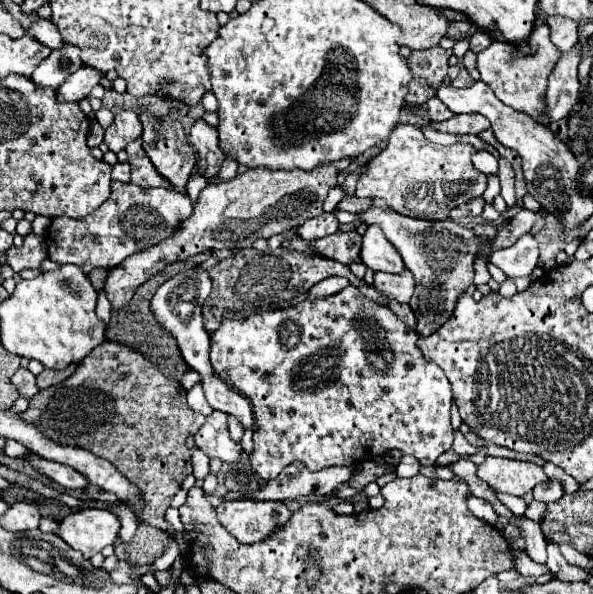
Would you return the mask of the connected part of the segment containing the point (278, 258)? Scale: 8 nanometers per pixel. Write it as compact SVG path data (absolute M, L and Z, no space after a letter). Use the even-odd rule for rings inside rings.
M255 248L237 250L233 256L209 268L209 274L213 278L213 292L203 302L203 322L207 332L217 330L225 310L271 310L279 302L293 300L327 276L337 274L345 276L353 286L367 286L363 278L357 278L349 266L341 266L341 262L329 262L329 258L317 258L317 254L297 254L295 250L285 248L279 248L277 252L259 252Z

